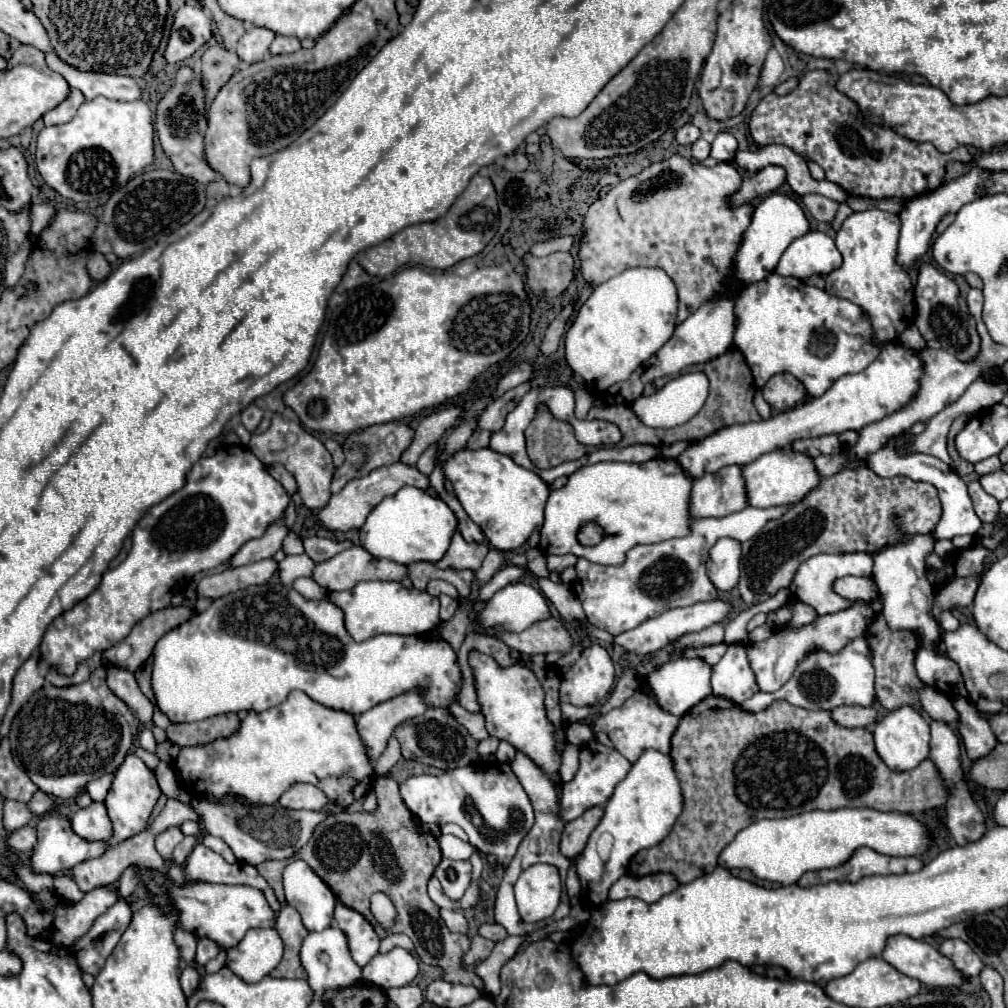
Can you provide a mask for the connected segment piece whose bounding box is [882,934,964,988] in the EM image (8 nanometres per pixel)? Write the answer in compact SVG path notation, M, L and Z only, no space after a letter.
M904 934L888 938L882 960L886 960L898 972L932 988L948 988L964 982L964 976L954 972L950 960L946 960L934 946Z

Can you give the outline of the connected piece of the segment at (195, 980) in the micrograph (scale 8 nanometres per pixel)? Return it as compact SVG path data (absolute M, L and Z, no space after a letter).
M184 968L182 974L180 974L180 984L182 984L184 994L186 994L186 996L192 996L194 990L198 988L198 984L200 984L198 972L196 972L194 968Z

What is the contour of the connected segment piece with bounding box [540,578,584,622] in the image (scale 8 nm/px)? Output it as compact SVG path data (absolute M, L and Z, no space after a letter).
M540 578L540 590L556 606L562 620L584 620L582 606L578 604L578 598L570 592L568 584L556 584L548 578Z

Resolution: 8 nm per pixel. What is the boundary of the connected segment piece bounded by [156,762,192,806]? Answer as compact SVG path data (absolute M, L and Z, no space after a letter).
M160 762L158 768L156 768L156 778L158 778L158 786L160 790L168 796L168 798L174 798L174 800L180 800L184 804L190 806L190 796L176 784L176 776L174 776L174 768L170 762Z

